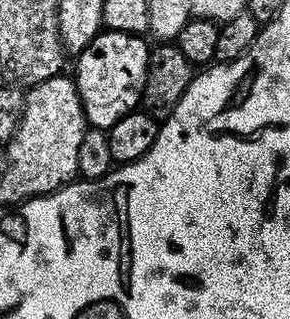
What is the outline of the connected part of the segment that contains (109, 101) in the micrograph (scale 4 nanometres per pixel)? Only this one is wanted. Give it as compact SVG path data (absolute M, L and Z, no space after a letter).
M103 29L93 37L93 41L89 41L89 45L84 51L78 52L76 59L79 60L75 63L73 78L83 106L83 116L86 117L92 128L106 129L117 125L117 121L121 121L121 117L125 117L130 111L134 111L140 106L151 56L149 43L146 43L145 40L143 35L130 35Z

